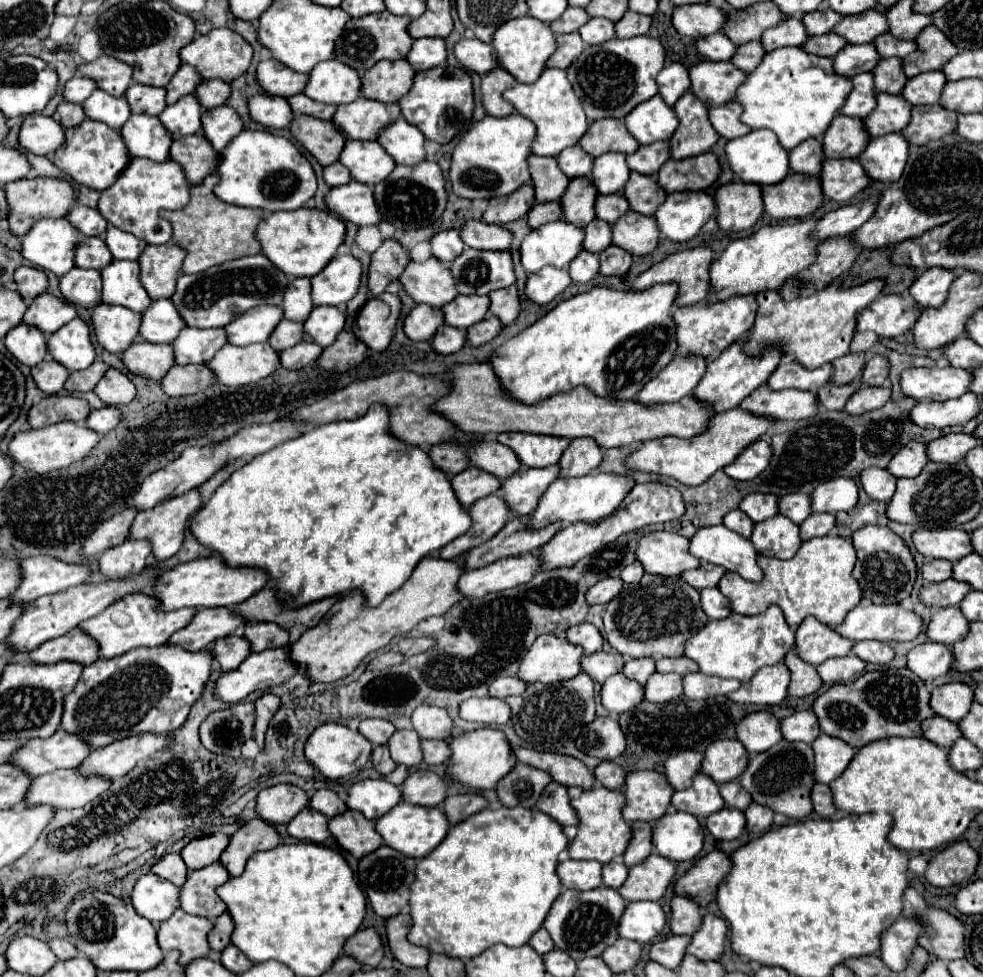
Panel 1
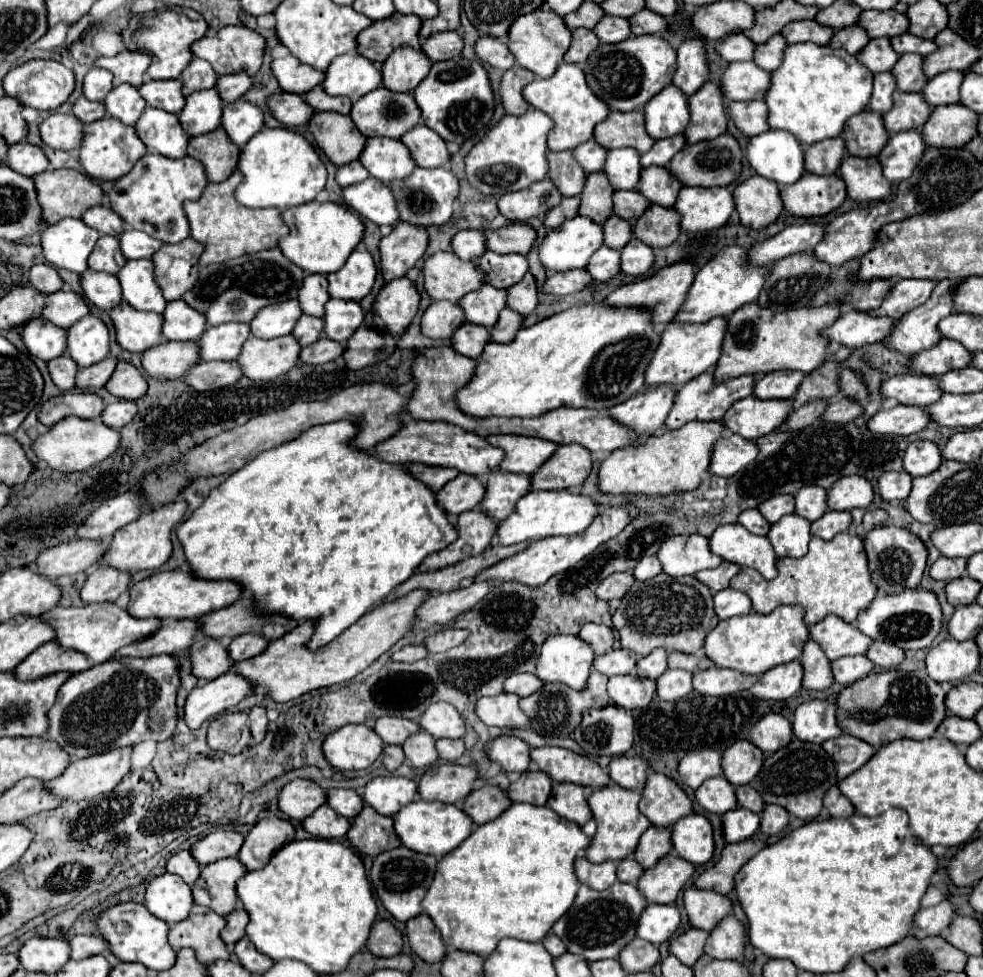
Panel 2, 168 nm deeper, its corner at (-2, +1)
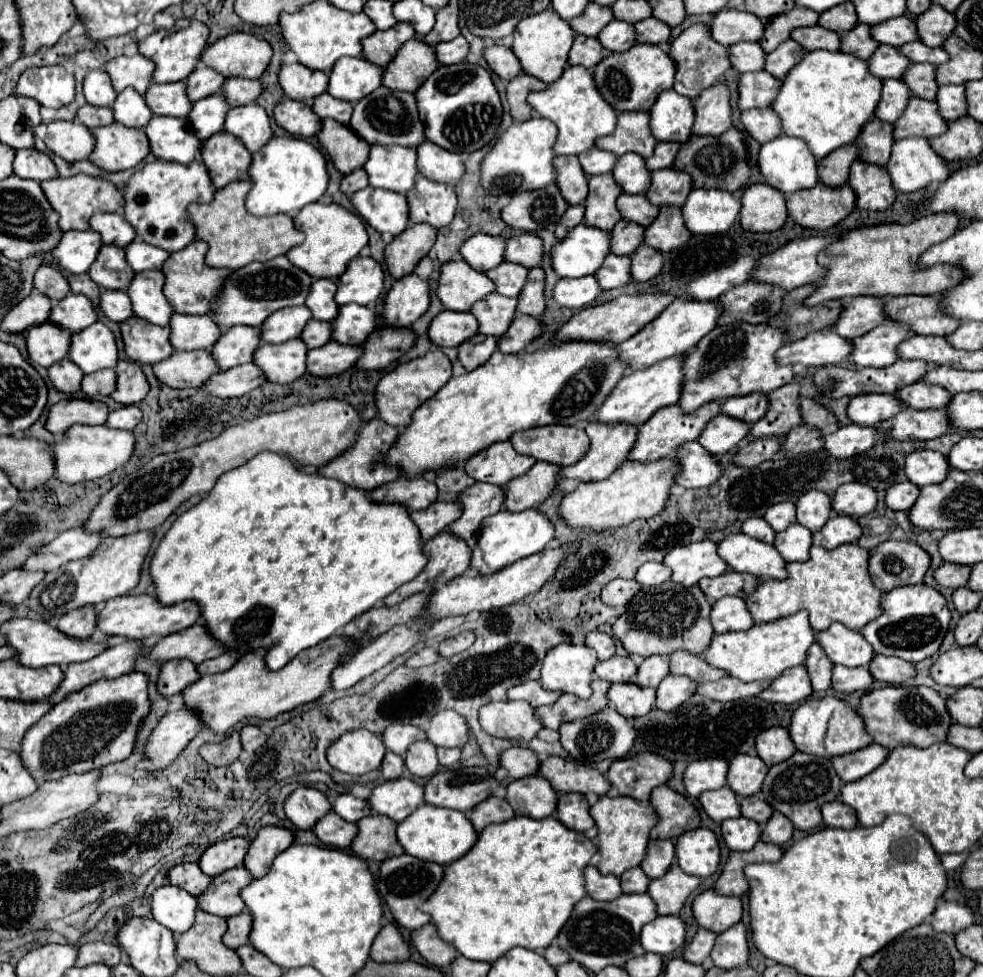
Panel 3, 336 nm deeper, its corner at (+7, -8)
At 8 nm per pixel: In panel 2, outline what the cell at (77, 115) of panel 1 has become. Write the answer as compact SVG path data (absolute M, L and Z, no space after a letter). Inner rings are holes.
M80 97L80 99L74 103L72 113L74 113L82 123L92 123L92 121L98 121L98 119L106 117L106 107L104 107L104 103L94 103L94 101L88 101L86 97Z

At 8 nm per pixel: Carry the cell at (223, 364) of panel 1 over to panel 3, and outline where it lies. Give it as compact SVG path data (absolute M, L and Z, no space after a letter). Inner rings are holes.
M295 338L285 344L261 344L253 354L253 364L261 368L267 382L291 384L305 374L307 348Z

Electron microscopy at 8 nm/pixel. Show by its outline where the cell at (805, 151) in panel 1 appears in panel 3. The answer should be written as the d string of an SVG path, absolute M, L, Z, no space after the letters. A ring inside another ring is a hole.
M847 144L845 148L837 148L837 152L831 152L825 156L825 160L817 162L817 174L819 182L825 186L841 186L845 184L849 176L849 164L857 160L857 148L855 144Z

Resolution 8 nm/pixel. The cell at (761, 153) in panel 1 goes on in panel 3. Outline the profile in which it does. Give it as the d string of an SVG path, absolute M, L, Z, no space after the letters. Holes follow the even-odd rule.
M777 136L775 140L763 144L757 154L757 168L765 184L773 186L785 196L801 188L813 188L819 182L815 156L809 152L809 148L805 148L805 144L801 144L801 140L793 140L791 136Z

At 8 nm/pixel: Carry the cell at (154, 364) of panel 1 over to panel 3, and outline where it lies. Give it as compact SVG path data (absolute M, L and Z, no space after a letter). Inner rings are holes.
M195 350L173 352L169 358L153 364L153 372L169 388L199 388L219 368L207 350Z

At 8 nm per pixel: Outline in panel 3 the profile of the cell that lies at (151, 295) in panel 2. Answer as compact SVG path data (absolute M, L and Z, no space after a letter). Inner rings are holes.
M159 270L137 272L127 288L127 296L131 298L135 316L157 326L169 324L173 308L163 296L163 274Z

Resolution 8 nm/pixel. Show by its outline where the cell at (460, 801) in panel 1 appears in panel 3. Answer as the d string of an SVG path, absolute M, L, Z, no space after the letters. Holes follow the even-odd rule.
M489 796L487 800L479 802L477 808L473 808L469 812L469 820L471 820L475 832L481 832L485 826L489 826L493 822L505 822L513 816L515 816L513 808L503 798L497 798L497 796Z

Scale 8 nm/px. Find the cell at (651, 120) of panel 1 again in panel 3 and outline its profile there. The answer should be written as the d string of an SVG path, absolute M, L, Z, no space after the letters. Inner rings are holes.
M665 90L657 96L653 108L649 110L649 128L657 142L685 142L691 136L693 126L693 104L689 98L677 94L675 90ZM663 134L663 136L661 136ZM679 134L679 136L665 136ZM685 134L687 138L683 138Z

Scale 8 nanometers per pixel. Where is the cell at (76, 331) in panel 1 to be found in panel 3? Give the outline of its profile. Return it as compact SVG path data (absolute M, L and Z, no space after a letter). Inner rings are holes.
M101 322L75 332L71 336L69 360L75 362L83 370L83 374L91 374L103 368L115 368L117 344L113 332Z

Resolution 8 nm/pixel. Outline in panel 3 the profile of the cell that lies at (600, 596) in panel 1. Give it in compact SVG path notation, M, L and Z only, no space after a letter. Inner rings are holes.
M613 580L603 588L601 600L622 614L627 608L627 602L639 592L639 588L641 586L635 580Z

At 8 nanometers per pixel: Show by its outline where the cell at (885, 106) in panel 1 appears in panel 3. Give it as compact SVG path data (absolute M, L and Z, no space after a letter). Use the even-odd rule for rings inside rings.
M911 98L905 112L897 122L893 122L893 138L903 140L909 136L933 138L947 130L945 120L937 112L937 104L921 98Z

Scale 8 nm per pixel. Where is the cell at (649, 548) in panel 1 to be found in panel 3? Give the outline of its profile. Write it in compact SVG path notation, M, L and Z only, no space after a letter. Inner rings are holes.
M711 540L677 546L665 556L665 566L671 568L671 580L683 586L693 586L705 576L721 576L727 564L717 556L717 544Z

